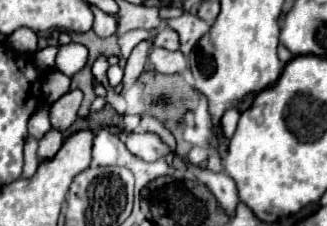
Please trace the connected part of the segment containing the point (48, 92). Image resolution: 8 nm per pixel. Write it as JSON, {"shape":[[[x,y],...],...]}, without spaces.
{"shape":[[[50,72],[41,87],[47,103],[52,104],[70,90],[72,78],[62,72]]]}

